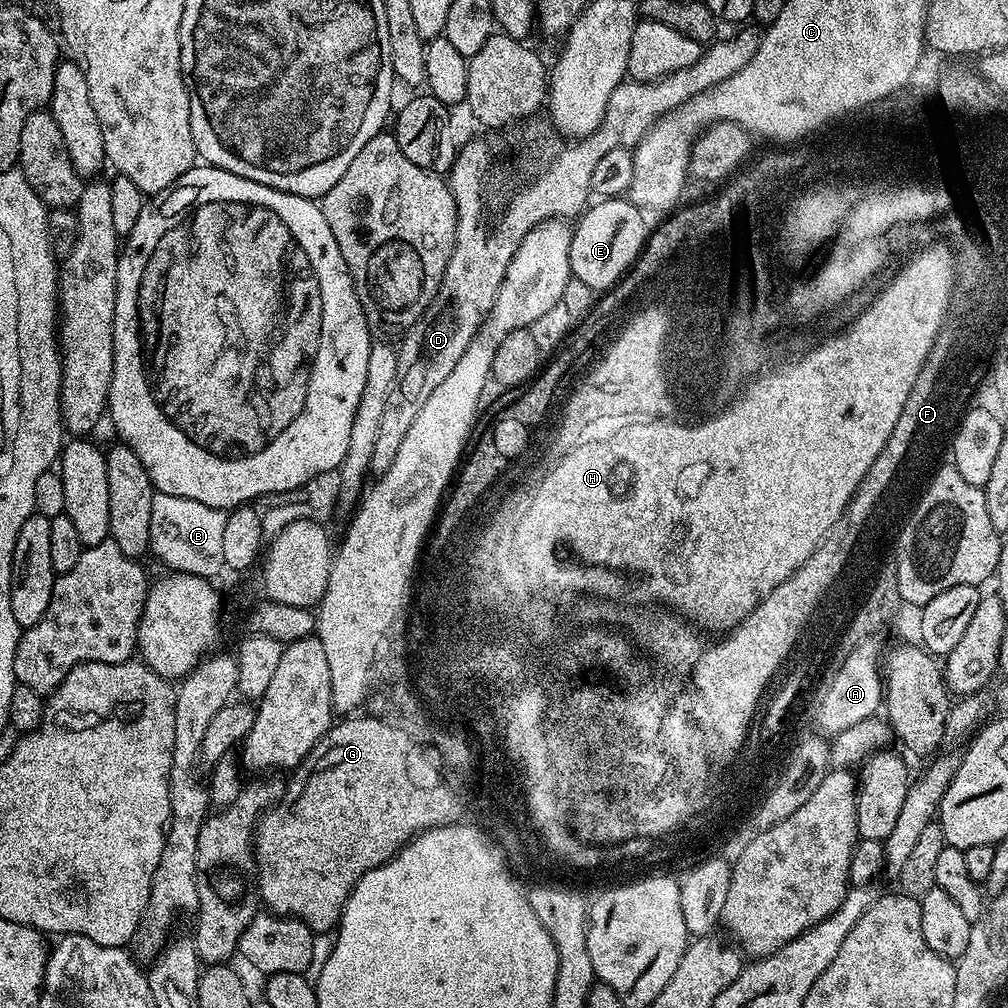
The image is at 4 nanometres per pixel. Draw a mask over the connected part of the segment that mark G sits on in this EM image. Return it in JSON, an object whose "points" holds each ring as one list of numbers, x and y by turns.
{"points":[[361,714,357,720,344,718,341,722,333,723,326,735,315,744,310,754,291,773,292,781,287,781,284,796,277,800,267,812,261,815,254,828,254,855,256,857,255,887,258,889,259,899,267,911,278,916,293,916,300,920,313,933,332,932,340,923,340,915,352,888,367,872,382,866,387,860,392,860,398,852,398,845,403,841,406,844,412,839,415,828,428,824,428,816,424,816,424,808,428,808,428,800,436,804,436,796,440,796,440,788,436,788,436,751,431,743,421,742,406,730,388,724,367,714]]}

